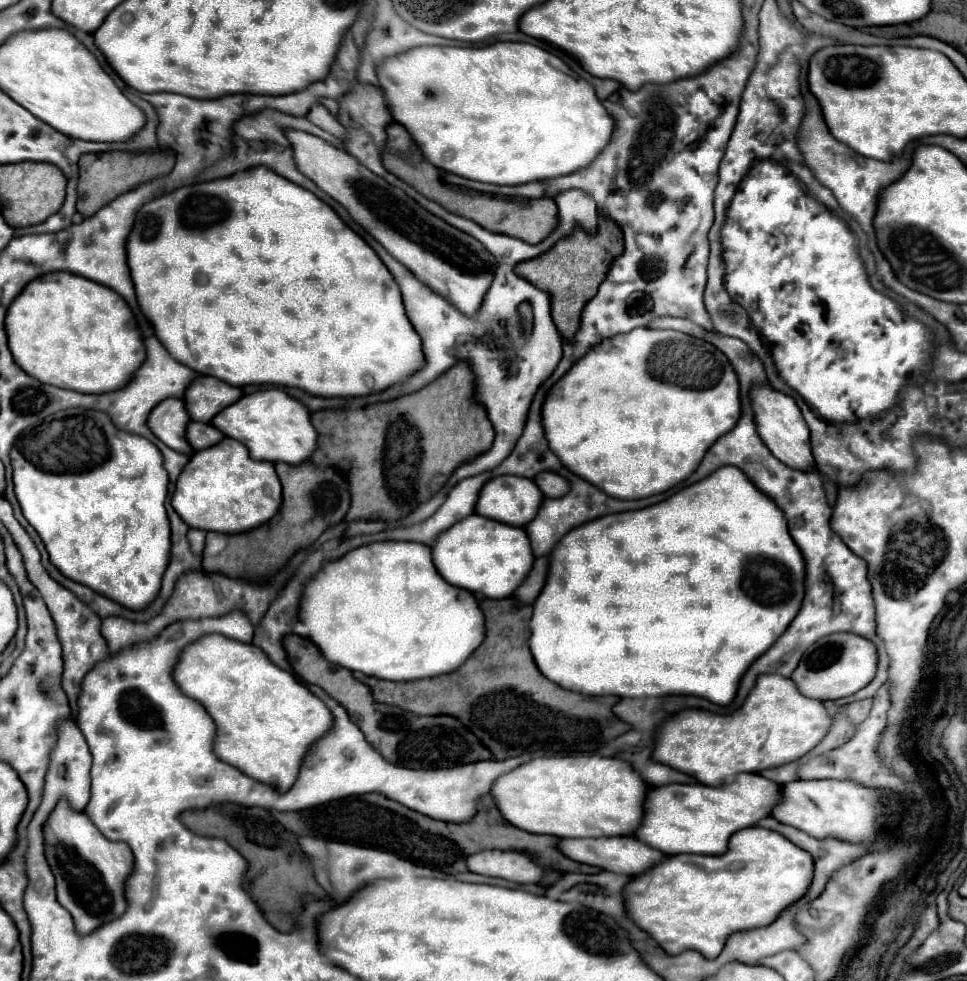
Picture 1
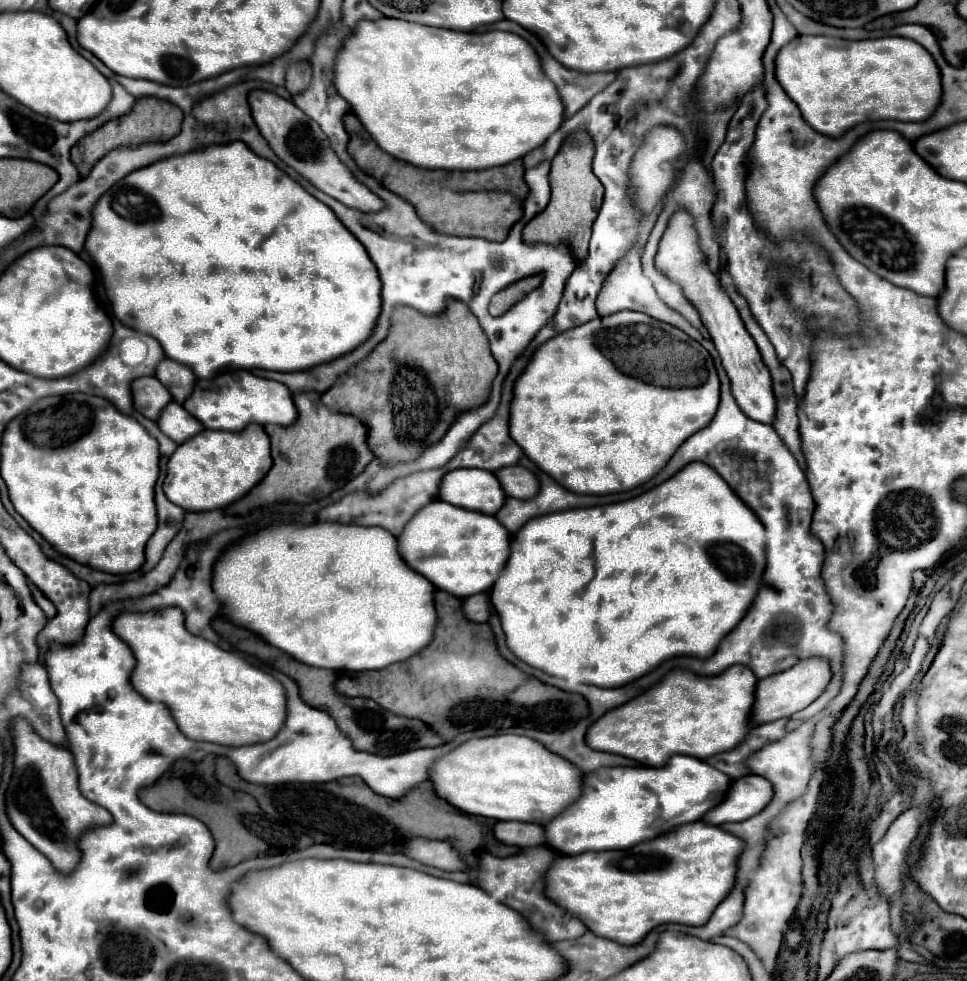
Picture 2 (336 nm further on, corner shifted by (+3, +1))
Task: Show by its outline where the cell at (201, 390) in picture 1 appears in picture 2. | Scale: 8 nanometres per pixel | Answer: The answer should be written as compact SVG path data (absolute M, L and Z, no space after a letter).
M162 359L160 365L156 367L154 377L160 383L164 383L164 387L170 391L172 399L180 405L184 403L184 399L188 399L194 383L196 383L196 377L192 375L192 371L188 367L184 367L182 363L176 363L172 359Z

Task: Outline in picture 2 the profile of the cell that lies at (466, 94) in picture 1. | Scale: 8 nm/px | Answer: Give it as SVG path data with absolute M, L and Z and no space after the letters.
M380 17L376 21L360 21L356 29L346 37L344 45L334 57L334 85L336 91L350 103L350 109L354 115L360 119L364 129L372 135L372 139L378 143L380 149L388 151L400 161L412 163L416 167L424 169L460 169L460 171L470 171L470 169L490 169L498 165L512 163L520 157L524 157L528 151L540 147L544 139L552 131L556 131L562 123L562 101L558 97L558 91L554 83L542 73L540 69L540 59L530 47L528 41L514 33L506 31L486 31L486 33L464 33L464 31L450 31L450 29L440 29L440 27L428 27L404 19L388 19Z

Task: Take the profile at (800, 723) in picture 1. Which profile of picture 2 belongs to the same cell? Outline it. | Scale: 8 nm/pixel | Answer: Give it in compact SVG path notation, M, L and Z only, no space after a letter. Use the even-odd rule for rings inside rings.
M740 665L728 667L714 679L686 669L674 669L642 695L606 711L594 721L586 731L586 745L596 751L624 755L650 767L666 765L676 753L708 759L716 753L730 751L752 729L748 715L756 681L752 671ZM712 685L718 687L718 695L712 695Z

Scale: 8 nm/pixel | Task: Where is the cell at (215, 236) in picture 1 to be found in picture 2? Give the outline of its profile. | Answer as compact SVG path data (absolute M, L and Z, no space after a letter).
M242 141L206 145L184 155L172 155L140 167L120 179L94 205L92 227L88 231L84 251L90 255L102 277L114 317L140 333L152 335L162 345L168 359L184 363L198 379L210 379L210 375L216 375L226 367L260 367L268 371L310 369L316 363L334 359L360 345L370 335L376 317L380 315L380 277L376 275L376 267L372 267L364 247L352 239L350 231L336 219L336 215L332 215L332 211L328 211L324 203L306 193L294 179L282 175L272 161L254 155Z

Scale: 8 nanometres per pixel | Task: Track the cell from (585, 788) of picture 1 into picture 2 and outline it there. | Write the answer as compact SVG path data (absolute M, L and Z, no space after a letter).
M492 735L468 739L438 757L428 769L434 793L452 807L496 821L544 823L580 797L582 775L566 759L522 735Z

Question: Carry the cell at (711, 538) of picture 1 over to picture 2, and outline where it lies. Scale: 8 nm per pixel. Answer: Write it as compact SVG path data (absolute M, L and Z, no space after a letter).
M688 463L674 477L638 497L610 505L556 511L552 515L540 515L536 519L530 519L516 535L512 535L510 557L492 587L490 599L500 617L502 631L506 635L506 645L518 659L522 659L534 669L568 681L588 683L596 687L622 687L650 673L670 657L694 655L704 659L712 655L712 651L716 651L716 643L720 643L728 629L732 629L742 619L744 611L748 611L752 597L756 597L758 581L762 577L764 567L764 527L758 523L756 515L748 511L748 507L734 495L734 491L724 483L724 479L716 475L716 471L712 471L704 463Z

